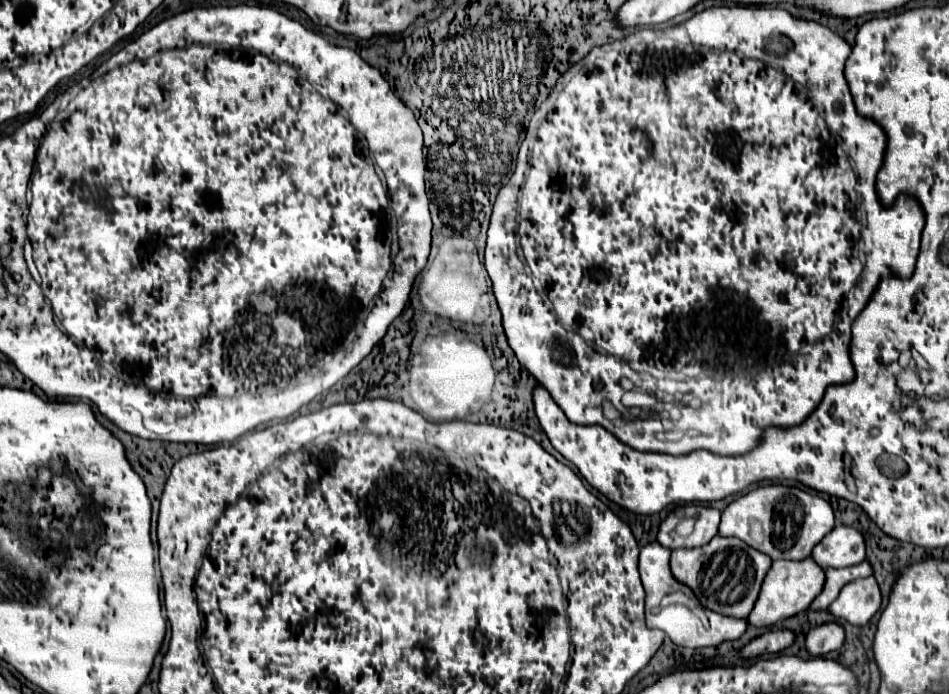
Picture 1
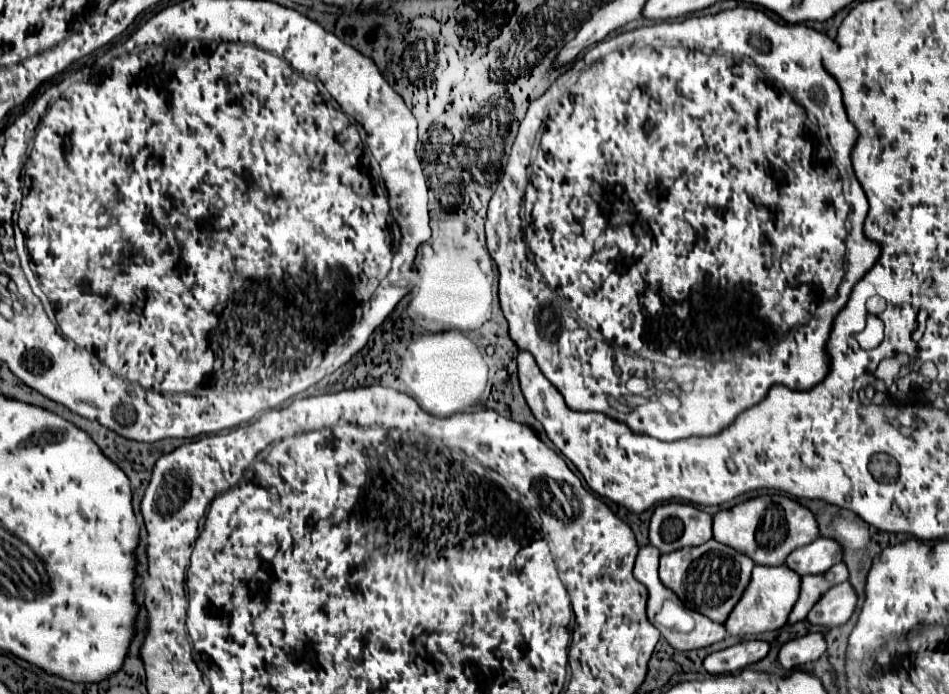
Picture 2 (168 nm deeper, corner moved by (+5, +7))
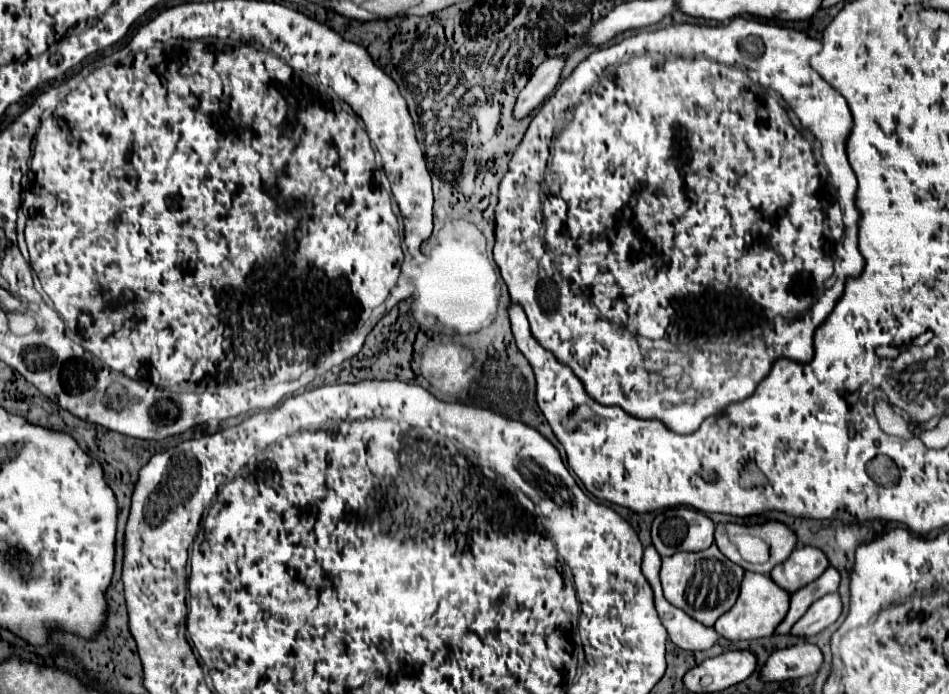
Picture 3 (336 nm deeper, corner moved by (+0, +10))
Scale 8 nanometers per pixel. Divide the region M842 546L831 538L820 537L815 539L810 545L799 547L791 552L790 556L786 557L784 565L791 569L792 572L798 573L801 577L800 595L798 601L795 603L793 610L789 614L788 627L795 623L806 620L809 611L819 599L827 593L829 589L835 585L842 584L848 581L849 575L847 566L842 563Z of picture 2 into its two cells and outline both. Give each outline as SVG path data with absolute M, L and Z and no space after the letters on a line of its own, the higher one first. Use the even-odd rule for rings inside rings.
M820 537L810 545L799 547L786 557L784 565L799 577L826 573L837 563L842 563L842 546L831 538Z
M837 563L826 573L818 575L807 575L801 578L800 595L793 610L789 614L788 627L795 623L806 620L809 611L819 599L835 585L848 581L849 575L847 566L844 563Z

